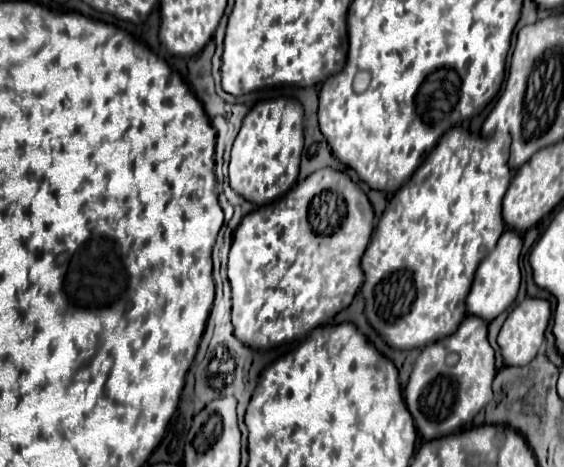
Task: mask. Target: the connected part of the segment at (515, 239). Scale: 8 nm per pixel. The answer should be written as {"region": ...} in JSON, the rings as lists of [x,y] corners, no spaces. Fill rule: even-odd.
{"region":[[[507,229],[497,247],[481,261],[475,273],[475,281],[471,285],[471,291],[467,295],[467,313],[481,317],[483,321],[491,323],[497,315],[501,315],[517,297],[519,283],[521,283],[521,271],[519,271],[519,253],[521,253],[521,235]]]}

